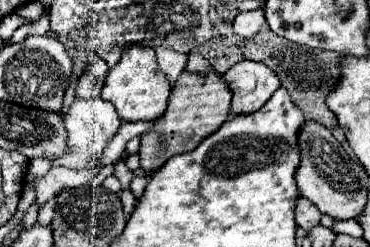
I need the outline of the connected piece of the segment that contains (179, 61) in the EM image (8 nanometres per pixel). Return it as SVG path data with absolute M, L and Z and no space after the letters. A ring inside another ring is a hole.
M156 48L156 56L158 56L158 64L160 64L162 74L174 86L176 84L176 78L184 72L186 58L188 56L186 54L180 54L180 52L174 52L170 48Z

